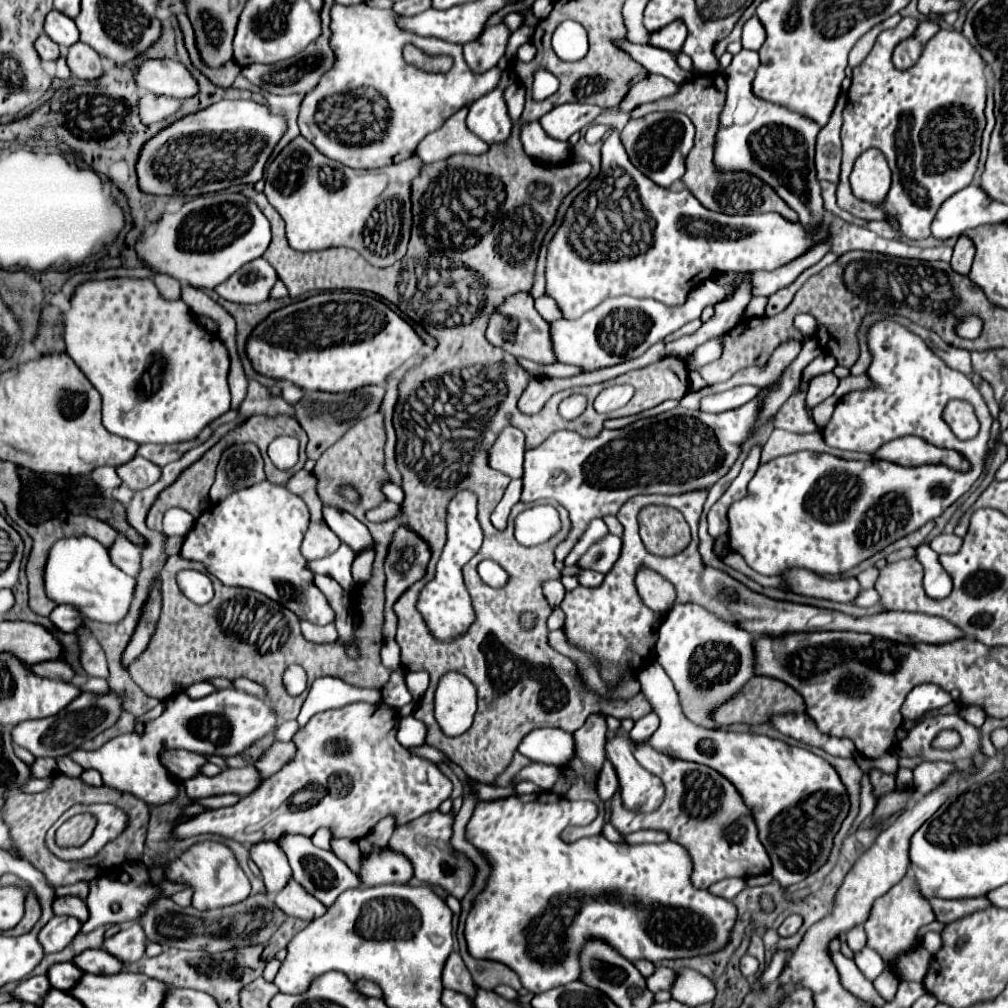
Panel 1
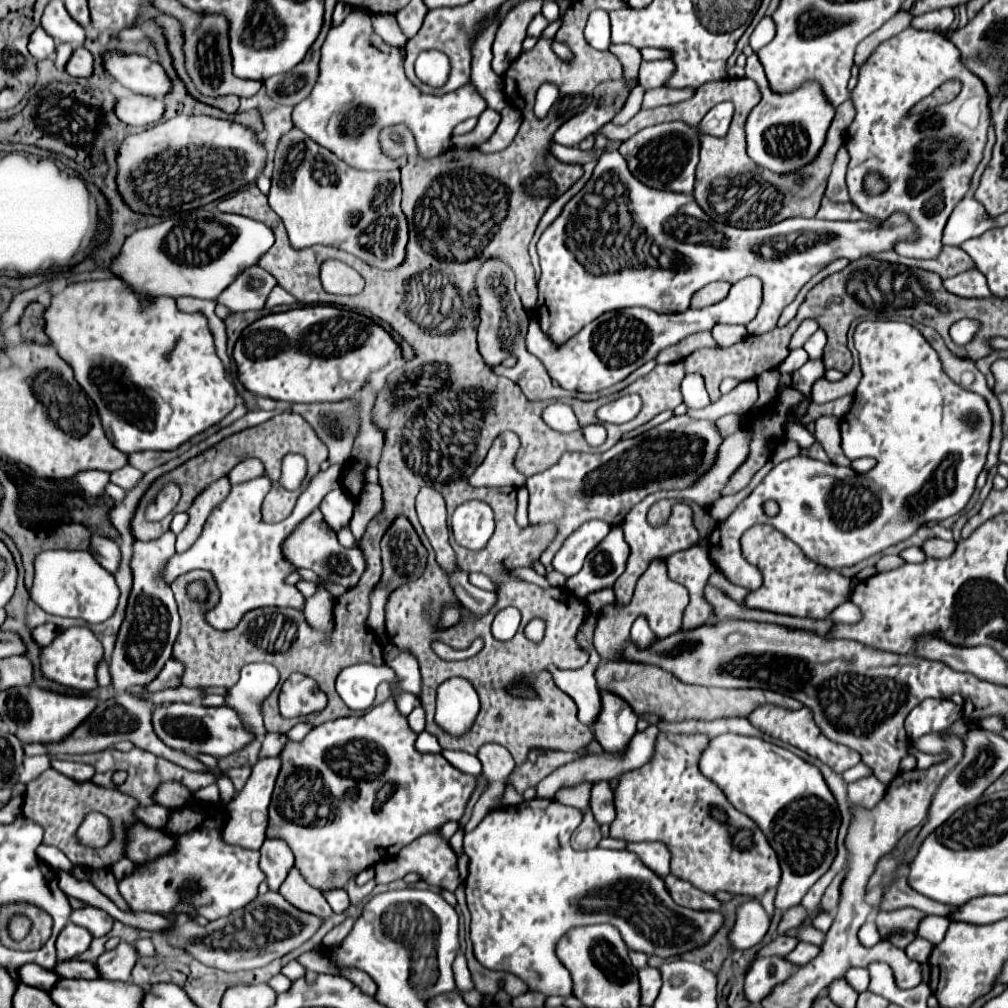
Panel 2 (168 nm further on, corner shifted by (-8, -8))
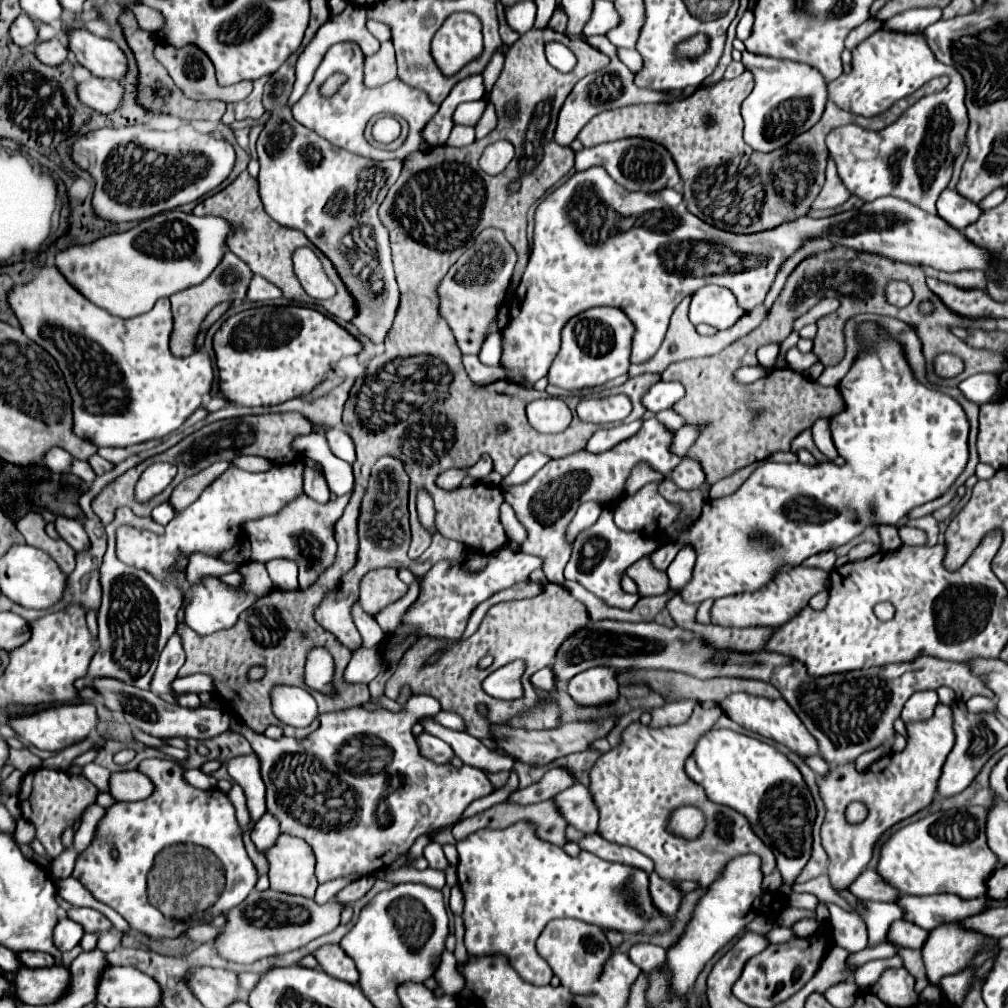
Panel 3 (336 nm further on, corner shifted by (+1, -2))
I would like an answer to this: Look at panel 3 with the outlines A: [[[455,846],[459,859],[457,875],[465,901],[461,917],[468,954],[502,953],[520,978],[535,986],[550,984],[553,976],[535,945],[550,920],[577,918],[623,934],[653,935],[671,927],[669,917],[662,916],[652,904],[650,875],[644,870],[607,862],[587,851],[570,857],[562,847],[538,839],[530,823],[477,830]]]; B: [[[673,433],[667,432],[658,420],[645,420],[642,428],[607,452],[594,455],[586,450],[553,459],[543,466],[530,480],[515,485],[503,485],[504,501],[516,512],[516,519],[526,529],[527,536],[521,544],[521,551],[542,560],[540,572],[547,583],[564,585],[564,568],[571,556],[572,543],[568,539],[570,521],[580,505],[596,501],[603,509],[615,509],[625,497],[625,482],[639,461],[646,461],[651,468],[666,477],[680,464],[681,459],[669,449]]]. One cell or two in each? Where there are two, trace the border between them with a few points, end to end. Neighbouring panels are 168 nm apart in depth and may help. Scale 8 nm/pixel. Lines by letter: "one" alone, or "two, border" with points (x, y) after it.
A: one
B: one

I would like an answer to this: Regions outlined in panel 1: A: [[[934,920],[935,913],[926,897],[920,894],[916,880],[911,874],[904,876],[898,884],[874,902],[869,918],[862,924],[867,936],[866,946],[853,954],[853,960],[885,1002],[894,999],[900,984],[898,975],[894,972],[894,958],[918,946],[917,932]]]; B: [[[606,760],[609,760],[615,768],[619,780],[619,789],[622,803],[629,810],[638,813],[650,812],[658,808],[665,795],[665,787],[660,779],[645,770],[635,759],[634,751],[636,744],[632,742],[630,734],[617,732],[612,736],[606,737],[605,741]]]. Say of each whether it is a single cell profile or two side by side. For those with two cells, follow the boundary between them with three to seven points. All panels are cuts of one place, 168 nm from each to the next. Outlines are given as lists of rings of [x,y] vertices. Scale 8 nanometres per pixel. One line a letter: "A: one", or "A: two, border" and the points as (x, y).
A: two, border (866, 945), (874, 949), (885, 962), (885, 968), (873, 982)
B: one

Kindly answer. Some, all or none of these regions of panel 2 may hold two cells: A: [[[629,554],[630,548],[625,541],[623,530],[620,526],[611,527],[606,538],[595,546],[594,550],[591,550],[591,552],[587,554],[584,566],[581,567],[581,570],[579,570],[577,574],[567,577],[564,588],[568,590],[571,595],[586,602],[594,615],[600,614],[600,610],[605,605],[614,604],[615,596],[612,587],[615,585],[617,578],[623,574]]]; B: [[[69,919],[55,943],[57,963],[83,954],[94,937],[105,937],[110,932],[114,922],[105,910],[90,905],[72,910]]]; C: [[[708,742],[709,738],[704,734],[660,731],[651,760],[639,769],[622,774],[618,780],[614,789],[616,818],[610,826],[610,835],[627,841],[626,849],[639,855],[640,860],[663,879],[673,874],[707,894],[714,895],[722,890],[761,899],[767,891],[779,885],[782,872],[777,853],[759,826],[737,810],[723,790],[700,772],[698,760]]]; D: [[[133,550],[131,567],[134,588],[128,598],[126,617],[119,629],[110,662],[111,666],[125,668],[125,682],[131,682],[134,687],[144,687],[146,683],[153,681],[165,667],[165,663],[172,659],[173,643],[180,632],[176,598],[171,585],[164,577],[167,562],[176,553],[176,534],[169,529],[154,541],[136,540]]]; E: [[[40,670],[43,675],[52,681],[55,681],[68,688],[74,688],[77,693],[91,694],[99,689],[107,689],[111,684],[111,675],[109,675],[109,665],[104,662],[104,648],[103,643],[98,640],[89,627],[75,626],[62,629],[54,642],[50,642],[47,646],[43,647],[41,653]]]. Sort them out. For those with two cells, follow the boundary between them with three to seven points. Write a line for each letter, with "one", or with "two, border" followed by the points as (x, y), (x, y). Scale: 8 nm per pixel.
A: two, border (611, 588), (602, 587), (595, 590), (586, 596), (585, 601)
B: two, border (69, 921), (83, 927), (93, 937)
C: two, border (628, 843), (643, 840), (661, 841), (670, 852), (670, 873)
D: one
E: two, border (103, 661), (96, 668), (97, 686), (99, 688)

